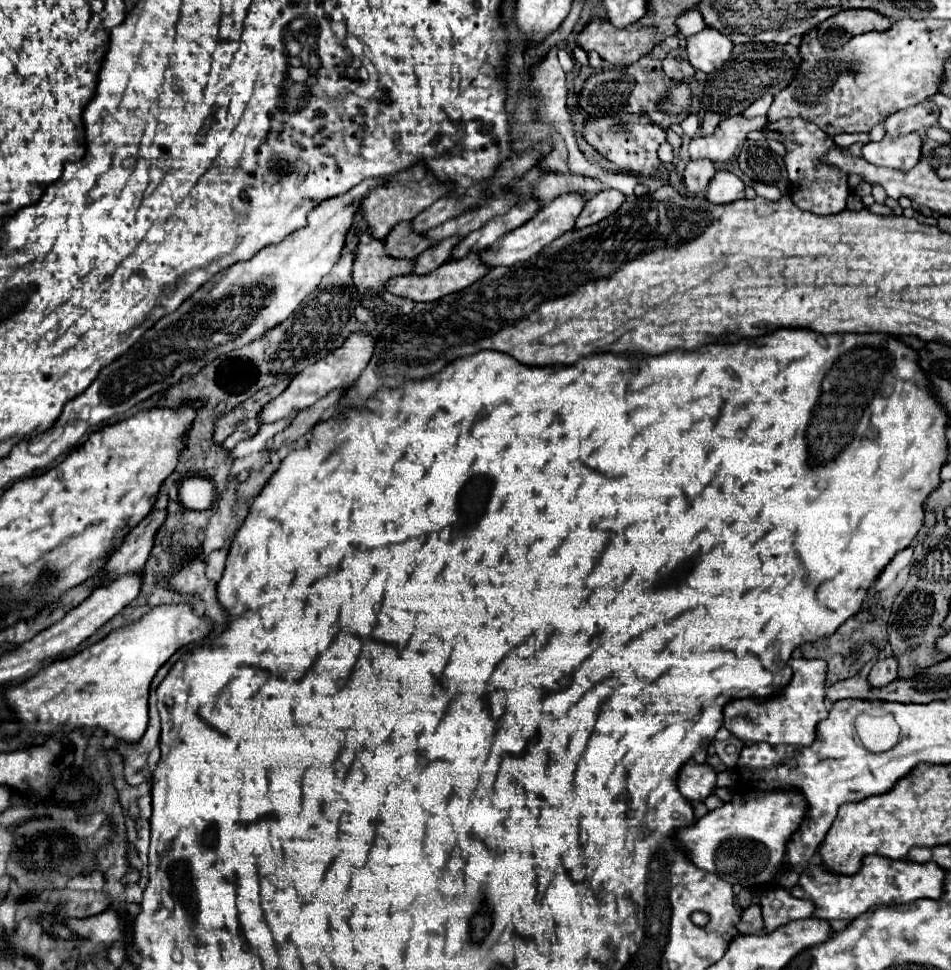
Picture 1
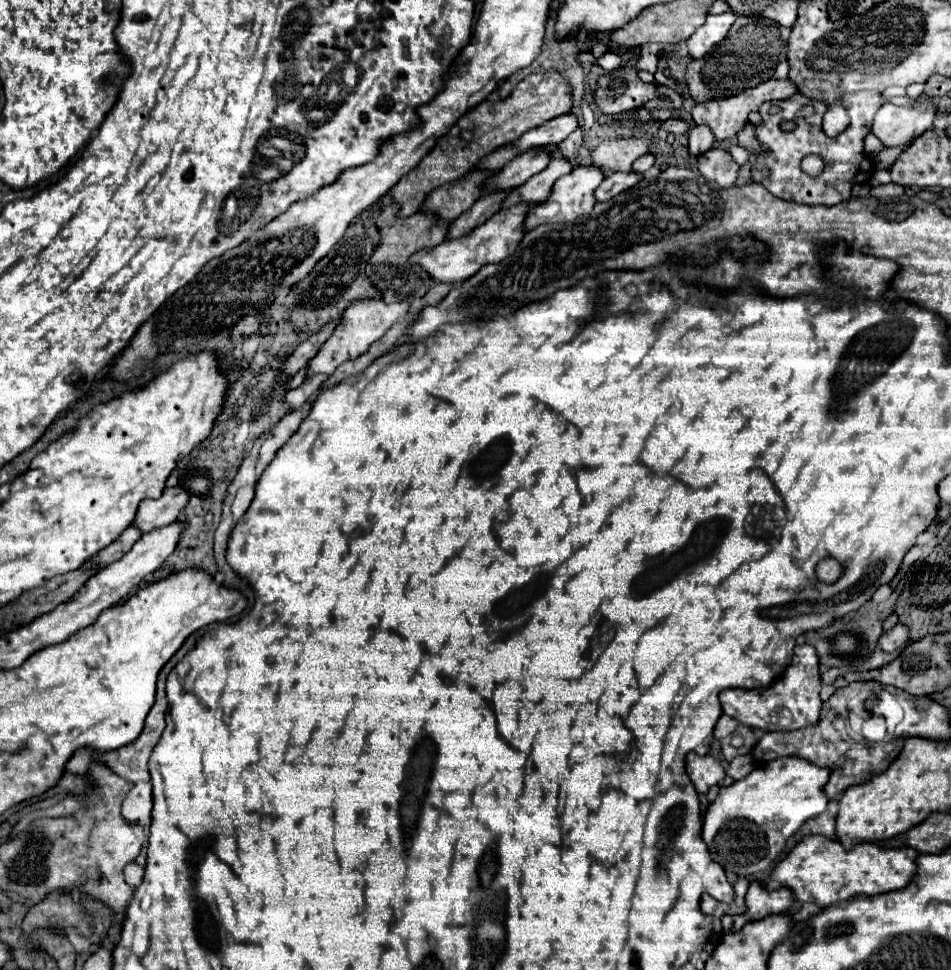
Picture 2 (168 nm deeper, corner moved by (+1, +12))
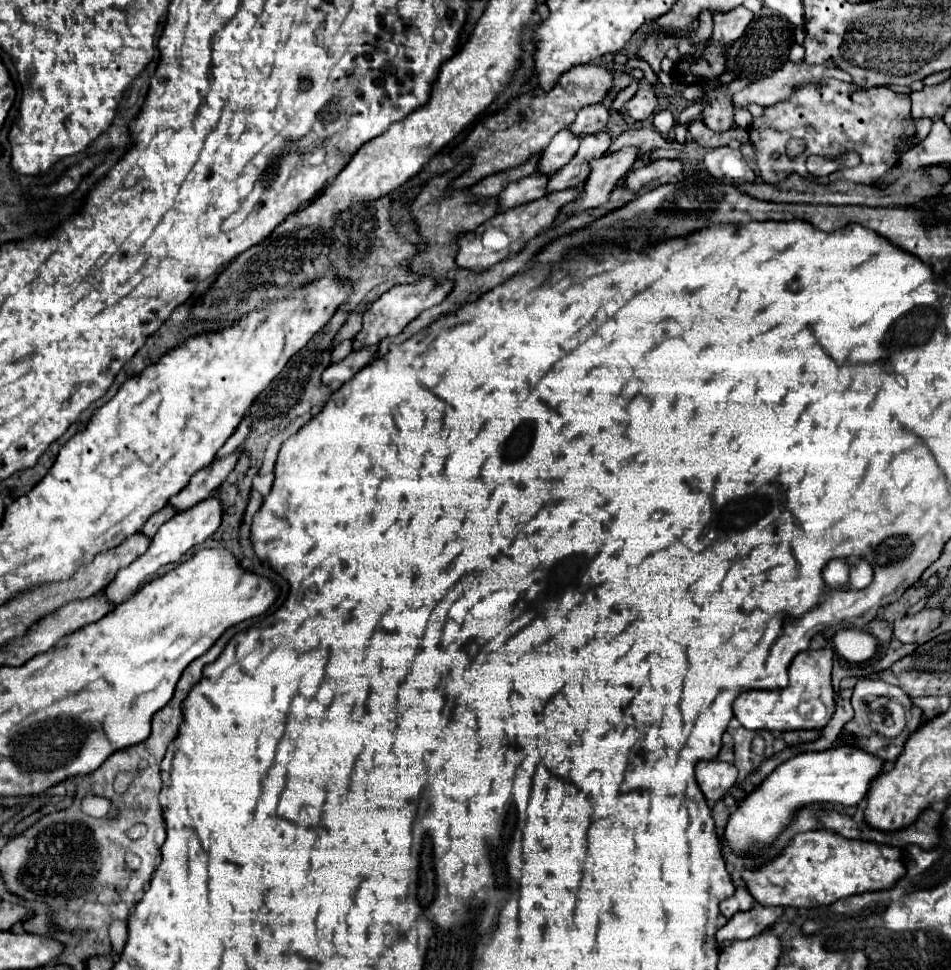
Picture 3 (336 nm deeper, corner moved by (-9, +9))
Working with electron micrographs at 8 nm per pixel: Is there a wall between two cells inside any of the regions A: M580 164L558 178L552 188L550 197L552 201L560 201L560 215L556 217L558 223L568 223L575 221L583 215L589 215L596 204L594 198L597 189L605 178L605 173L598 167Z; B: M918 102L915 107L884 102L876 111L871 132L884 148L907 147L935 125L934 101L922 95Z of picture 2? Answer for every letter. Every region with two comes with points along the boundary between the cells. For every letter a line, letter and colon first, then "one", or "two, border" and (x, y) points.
A: one
B: one

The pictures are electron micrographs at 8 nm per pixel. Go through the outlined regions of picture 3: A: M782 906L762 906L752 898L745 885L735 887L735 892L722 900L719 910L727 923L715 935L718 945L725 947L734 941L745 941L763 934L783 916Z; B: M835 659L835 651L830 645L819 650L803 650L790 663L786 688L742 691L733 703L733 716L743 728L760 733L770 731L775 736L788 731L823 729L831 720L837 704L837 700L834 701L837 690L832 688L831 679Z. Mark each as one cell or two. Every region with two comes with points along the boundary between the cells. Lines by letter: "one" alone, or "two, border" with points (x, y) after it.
A: two, border (755, 902), (749, 909), (738, 911), (727, 919)
B: one

